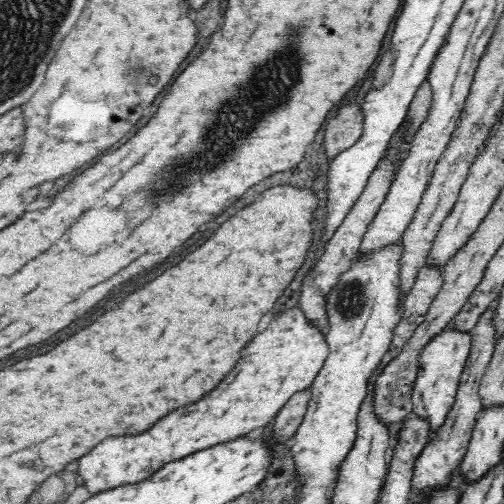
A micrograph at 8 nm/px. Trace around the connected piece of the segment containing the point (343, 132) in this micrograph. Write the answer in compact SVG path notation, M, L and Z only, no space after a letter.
M358 103L344 104L326 122L323 147L326 155L333 158L352 146L363 133L364 113Z

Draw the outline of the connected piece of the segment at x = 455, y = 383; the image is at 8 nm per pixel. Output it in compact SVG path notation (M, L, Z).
M448 323L440 333L430 338L419 352L416 382L413 387L413 413L426 418L435 431L444 424L448 412L454 405L459 390L461 374L471 350L471 334L462 331L454 323Z

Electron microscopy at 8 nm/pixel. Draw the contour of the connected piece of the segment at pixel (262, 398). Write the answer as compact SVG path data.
M298 305L290 309L279 312L274 316L274 320L268 324L268 328L260 332L244 346L238 364L234 370L214 388L210 390L200 402L192 402L186 408L176 408L168 416L160 418L156 426L140 432L140 434L121 434L118 436L108 436L104 442L94 446L87 454L79 460L78 466L79 483L84 484L90 494L104 492L104 490L115 489L120 485L132 484L143 481L151 474L168 462L180 460L188 457L188 454L196 454L200 450L212 448L221 442L231 441L236 437L248 434L250 430L270 427L274 414L289 402L297 393L306 391L312 386L315 376L319 373L321 366L330 354L330 347L326 341L324 331L306 317L306 313Z

